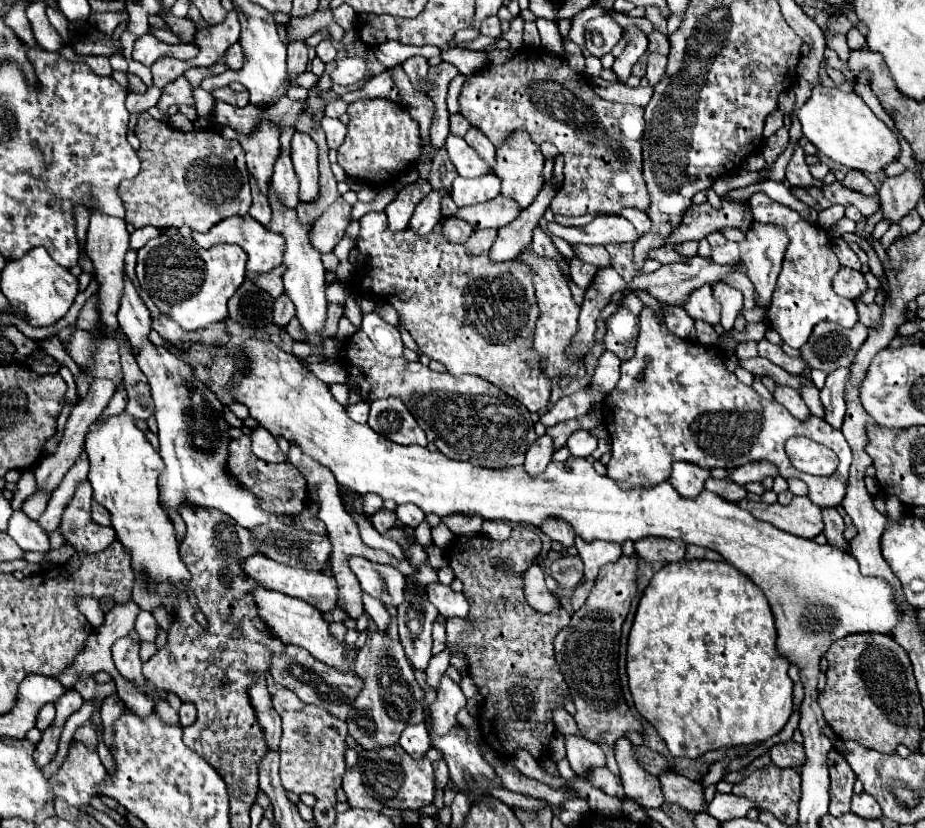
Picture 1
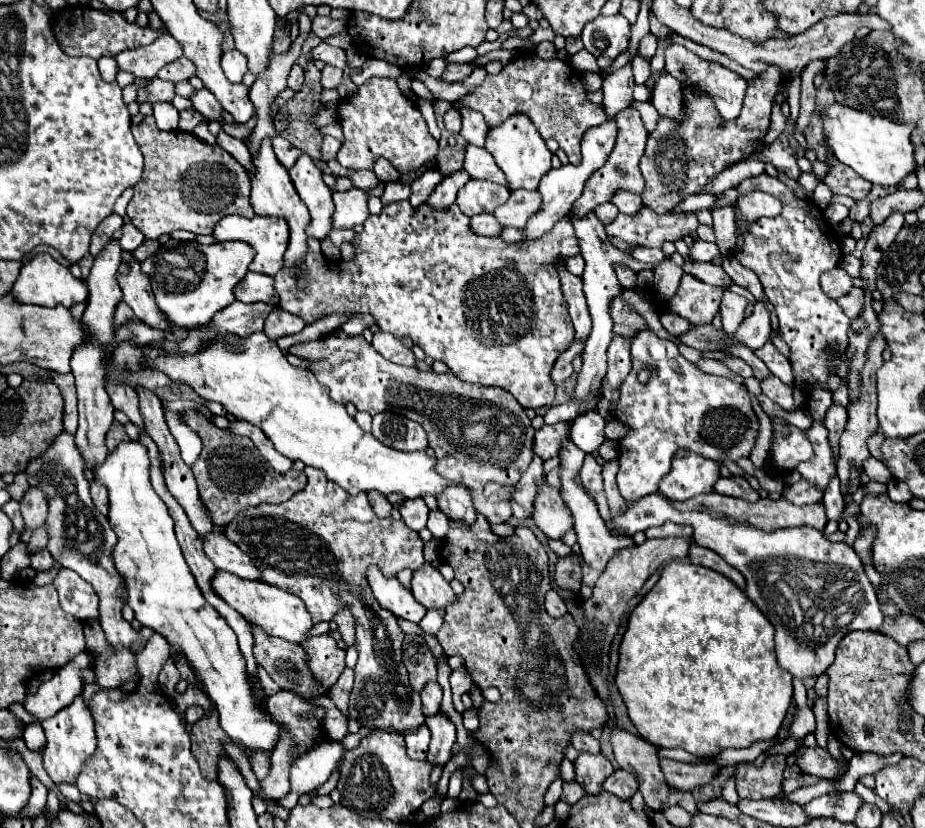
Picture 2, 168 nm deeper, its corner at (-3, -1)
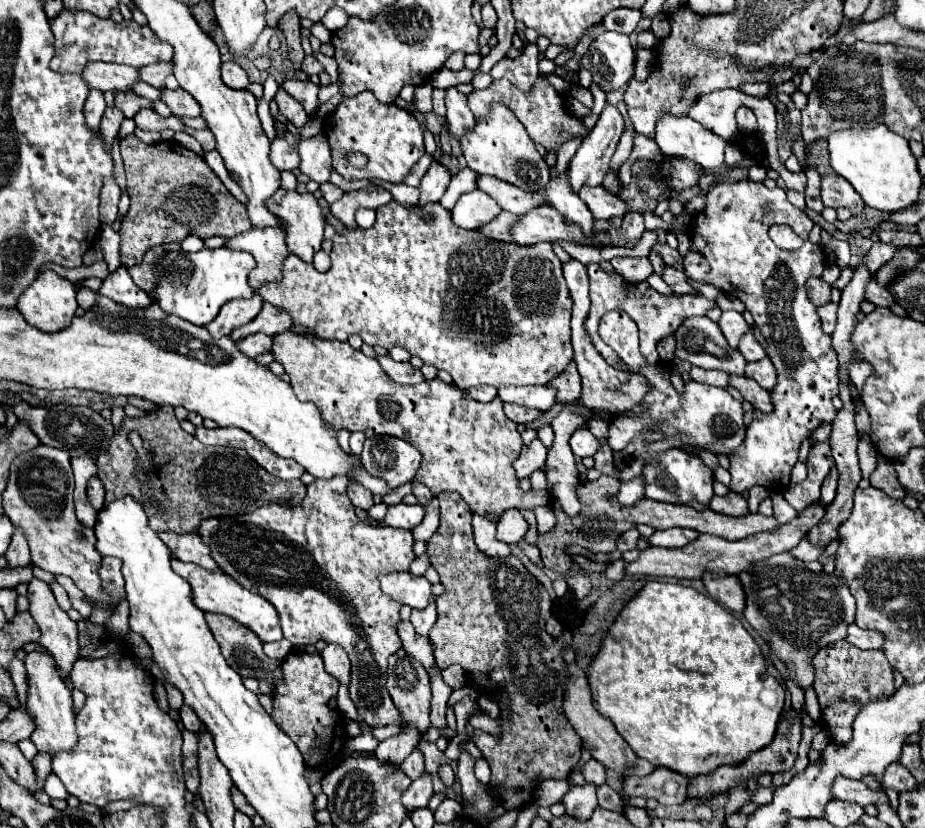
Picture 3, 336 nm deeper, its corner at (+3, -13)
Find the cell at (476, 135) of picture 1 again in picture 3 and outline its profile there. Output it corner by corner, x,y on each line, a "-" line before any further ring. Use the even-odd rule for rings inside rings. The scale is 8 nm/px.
446,88
446,120
450,124
450,134
456,138
476,124
476,118
466,104
466,96
456,88

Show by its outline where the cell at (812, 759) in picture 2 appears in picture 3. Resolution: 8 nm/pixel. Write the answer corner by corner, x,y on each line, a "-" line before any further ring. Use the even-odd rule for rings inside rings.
838,778
834,782
834,796
840,800
852,800
860,806
868,806
868,804
878,804
878,802
886,802
888,804
888,796
884,790
870,790
864,782
858,780
846,780
846,778

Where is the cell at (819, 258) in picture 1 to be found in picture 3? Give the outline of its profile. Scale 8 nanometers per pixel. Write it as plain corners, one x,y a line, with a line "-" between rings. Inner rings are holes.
742,180
736,184
718,184
710,188
710,192
706,194
704,208
694,216
690,228
686,230
692,242
690,250
702,254
710,266
710,272
704,282
744,302
746,310
752,314
756,326
760,328
762,336
768,342
768,358
772,360
778,374
778,382
774,390
770,390
770,400
774,404
774,410
770,414
754,410
754,420
746,430
746,438
742,446
738,446
738,450
734,450
734,454
728,456
730,458
728,472
732,476
730,490
738,494
750,490
756,484
764,486
770,492
784,492
790,484
790,472
798,462
798,448
802,440
808,438
814,432
814,428
818,428
820,424
834,422
836,408
832,406
832,398
838,396
838,384
840,384
838,358
830,344
830,336
822,332
816,306
808,300
806,286
804,286
810,276
822,276
822,270
826,266
826,256
822,246
816,246
808,240
808,232
812,230
812,226
814,222
802,210
798,210
788,202
786,192
782,188
776,186
774,190
768,190
760,182
-
766,204
772,208
770,212
764,212
-
772,224
790,226
804,240
802,248
794,252
778,248
768,236
768,228

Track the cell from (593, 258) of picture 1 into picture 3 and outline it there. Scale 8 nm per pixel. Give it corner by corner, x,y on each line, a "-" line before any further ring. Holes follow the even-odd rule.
390,202
382,208
376,208
376,222
372,228
344,228
344,234
334,236
334,248
330,252
332,266
328,272
318,272
314,266
298,260
298,256
290,254
284,260
284,276
278,284
264,284
258,294
262,300
284,308
290,312
294,318
294,324
304,324
308,326
316,336
328,338
328,340
340,340
346,342
350,334
358,334
366,344
370,346
382,346
386,350
394,346
402,346
408,350
412,356
416,354
418,358
424,360
424,364
432,364
438,370
446,370
452,374
454,384
458,388
472,388
472,386
482,386
490,384
494,388
502,386
526,386
526,384
546,384
554,376
562,374
566,366
572,362
572,344
571,344
571,314
573,301
569,294
566,281
563,276
562,262
556,258
552,252
550,242
538,242
534,246
520,246
512,242
498,242
490,240
486,236
480,236
478,230
462,230
454,226
450,210
442,208
442,204
424,204
424,206
402,206
398,202

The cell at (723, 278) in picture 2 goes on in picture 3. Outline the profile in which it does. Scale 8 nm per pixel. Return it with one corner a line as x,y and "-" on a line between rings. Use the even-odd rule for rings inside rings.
664,266
662,270
662,280
676,292
676,294
694,294
696,290
686,282
684,272
672,268
672,266

